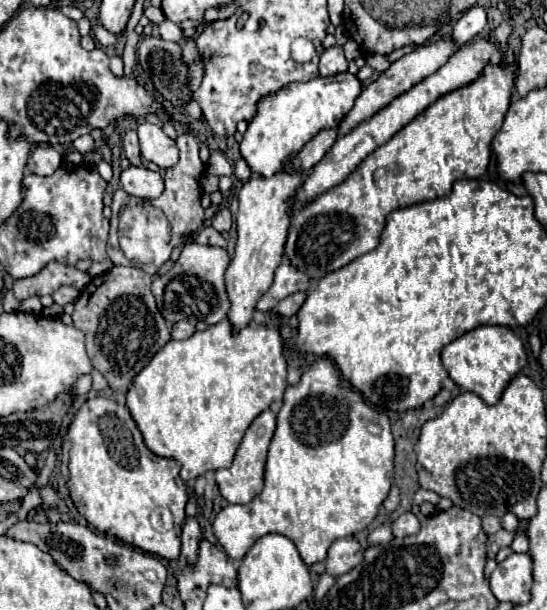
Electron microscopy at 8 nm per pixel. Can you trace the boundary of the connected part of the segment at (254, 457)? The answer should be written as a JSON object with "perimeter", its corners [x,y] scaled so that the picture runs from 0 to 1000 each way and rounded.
{"perimeter":[[[488,670],[481,674],[452,703],[433,743],[430,743],[430,756],[419,769],[400,769],[393,772],[393,789],[400,795],[404,811],[419,821],[419,825],[455,825],[463,815],[470,815],[481,802],[481,769],[484,769],[484,752],[488,752],[488,736],[495,726],[495,716],[503,710],[503,693],[506,693],[506,680]]]}

